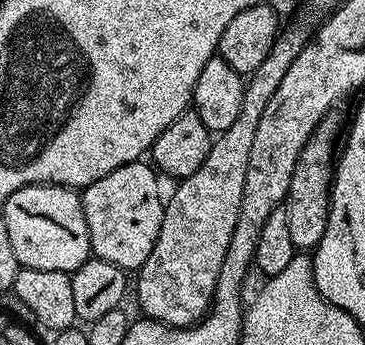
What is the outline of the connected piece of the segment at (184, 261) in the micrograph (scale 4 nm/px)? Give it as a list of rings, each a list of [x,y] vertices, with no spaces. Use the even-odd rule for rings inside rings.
[[[299,22],[292,30],[280,29],[275,38],[269,56],[246,79],[243,95],[241,96],[241,116],[229,124],[229,128],[218,131],[214,135],[209,156],[201,163],[201,168],[193,172],[193,176],[182,179],[179,186],[172,192],[171,198],[166,199],[163,207],[161,228],[157,232],[157,244],[153,244],[153,252],[149,252],[149,260],[139,267],[137,277],[133,282],[133,294],[139,297],[142,313],[154,322],[165,324],[168,328],[190,328],[197,322],[203,321],[211,308],[215,290],[219,287],[221,268],[225,260],[225,251],[229,249],[229,240],[233,240],[233,228],[237,228],[237,212],[241,212],[241,192],[245,192],[245,172],[249,169],[249,151],[253,149],[253,139],[257,133],[257,123],[261,121],[261,112],[265,112],[265,104],[269,104],[269,96],[277,92],[277,84],[289,72],[289,64],[301,56],[313,37],[312,27]]]

